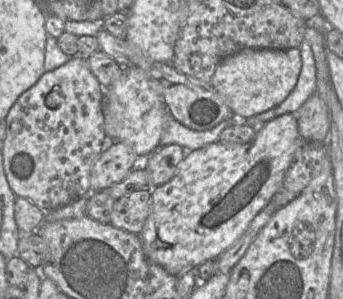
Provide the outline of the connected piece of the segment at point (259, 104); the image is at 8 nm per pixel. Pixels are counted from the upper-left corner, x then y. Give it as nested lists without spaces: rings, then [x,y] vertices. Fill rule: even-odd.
[[[244,48],[217,65],[211,86],[238,118],[249,118],[282,103],[295,87],[301,71],[299,48],[271,50]]]

